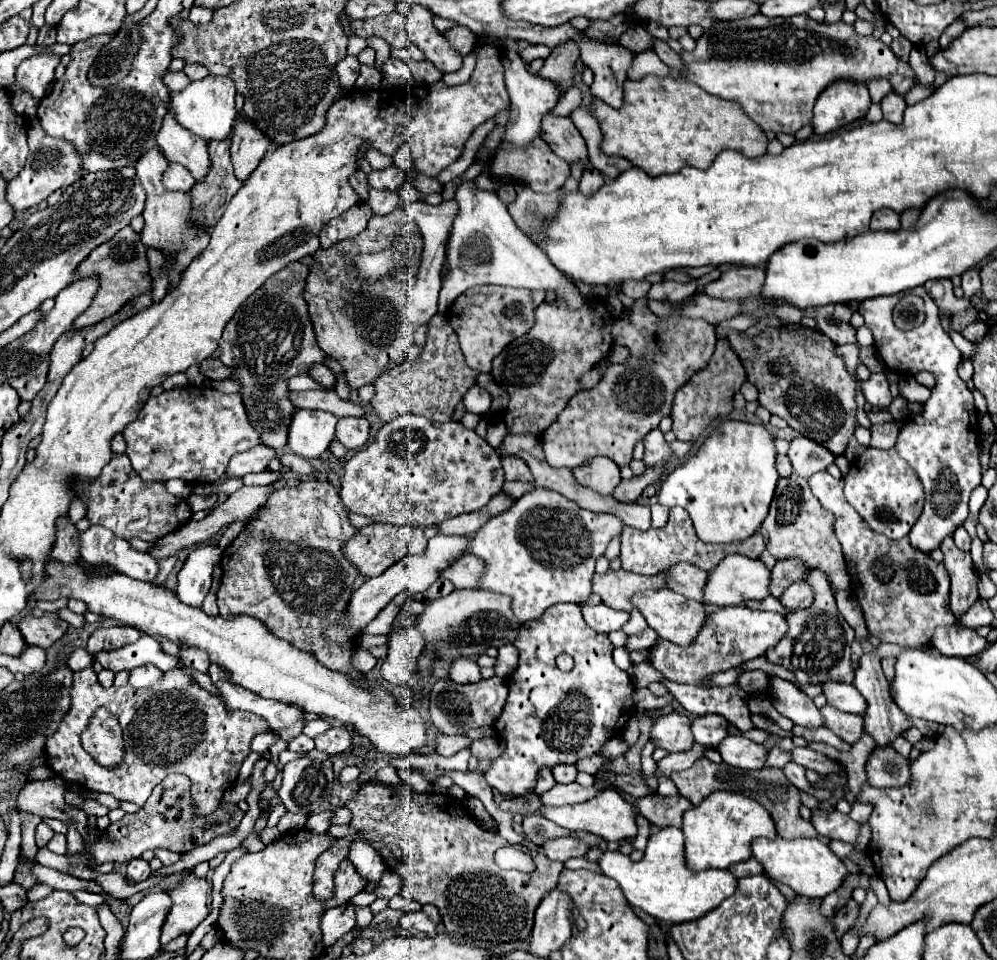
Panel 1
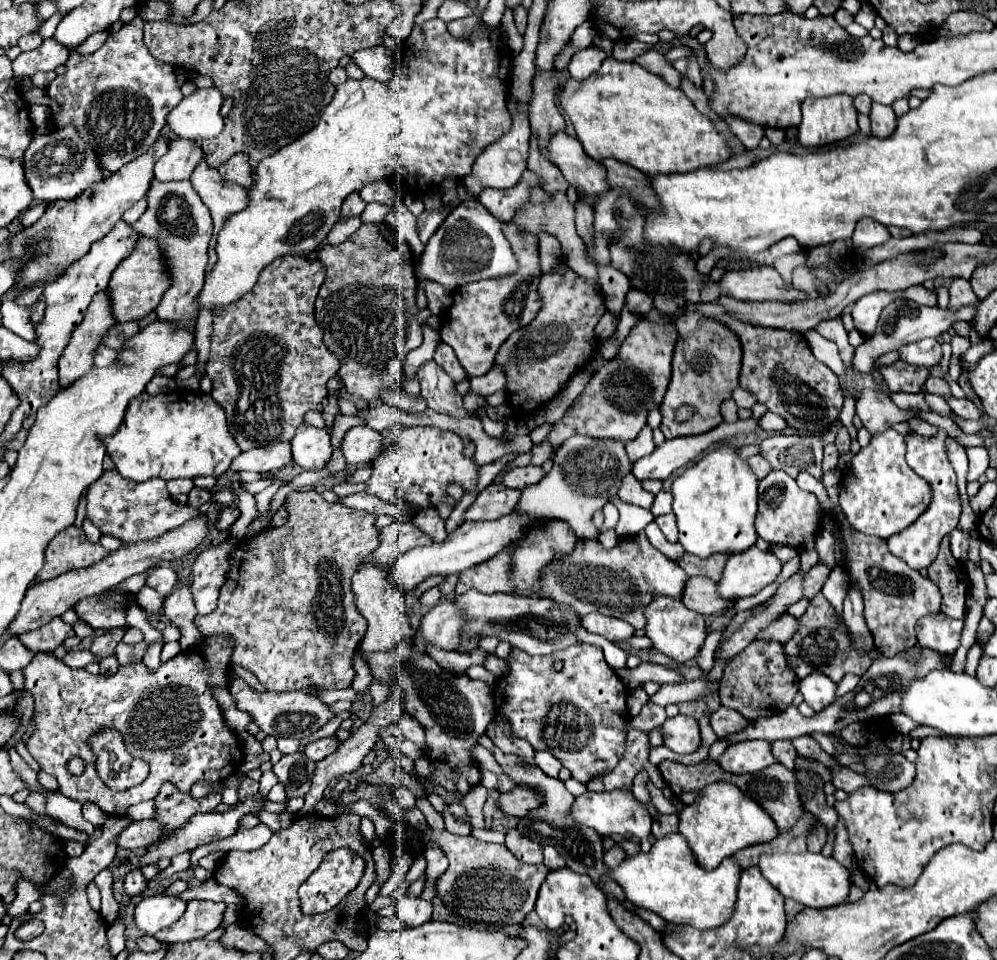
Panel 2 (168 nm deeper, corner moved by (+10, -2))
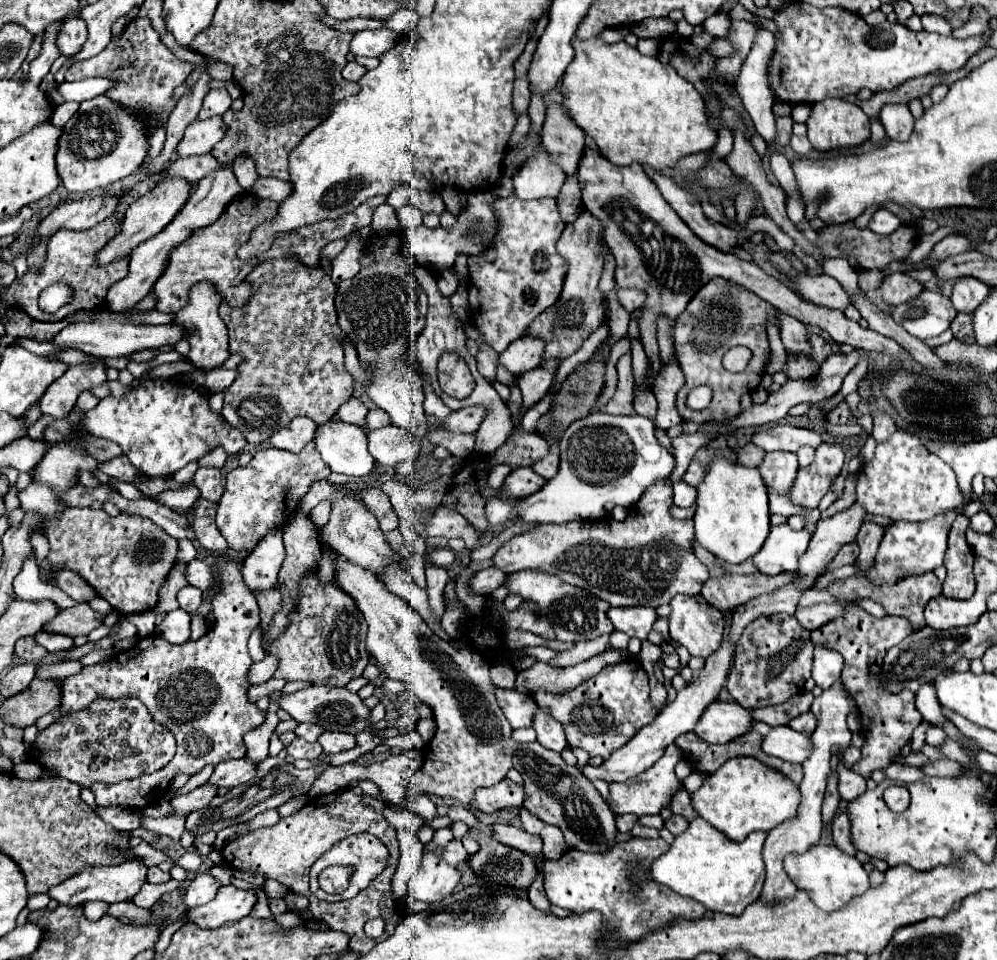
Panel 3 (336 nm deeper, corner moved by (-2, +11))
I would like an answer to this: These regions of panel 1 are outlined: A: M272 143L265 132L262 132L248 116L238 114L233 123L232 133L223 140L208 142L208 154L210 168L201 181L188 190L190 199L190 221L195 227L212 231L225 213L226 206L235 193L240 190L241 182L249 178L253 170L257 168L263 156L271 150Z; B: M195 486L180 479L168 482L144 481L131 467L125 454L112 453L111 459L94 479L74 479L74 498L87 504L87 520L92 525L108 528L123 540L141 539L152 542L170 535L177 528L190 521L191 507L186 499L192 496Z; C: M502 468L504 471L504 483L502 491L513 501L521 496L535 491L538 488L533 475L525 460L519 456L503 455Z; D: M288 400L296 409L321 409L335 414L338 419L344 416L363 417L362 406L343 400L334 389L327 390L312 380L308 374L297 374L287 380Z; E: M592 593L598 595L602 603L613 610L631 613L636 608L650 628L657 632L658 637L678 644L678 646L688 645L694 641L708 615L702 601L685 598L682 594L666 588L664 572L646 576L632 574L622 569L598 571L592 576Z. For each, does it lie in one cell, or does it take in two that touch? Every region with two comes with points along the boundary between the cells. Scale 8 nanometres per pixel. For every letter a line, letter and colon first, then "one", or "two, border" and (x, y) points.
A: two, border (230, 136), (228, 145), (229, 158), (234, 175), (240, 182)
B: two, border (164, 483), (167, 490), (185, 499)
C: two, border (504, 481), (519, 480), (533, 481)
D: two, border (325, 389), (316, 388), (290, 391)
E: two, border (665, 587), (638, 591), (630, 599), (634, 607)

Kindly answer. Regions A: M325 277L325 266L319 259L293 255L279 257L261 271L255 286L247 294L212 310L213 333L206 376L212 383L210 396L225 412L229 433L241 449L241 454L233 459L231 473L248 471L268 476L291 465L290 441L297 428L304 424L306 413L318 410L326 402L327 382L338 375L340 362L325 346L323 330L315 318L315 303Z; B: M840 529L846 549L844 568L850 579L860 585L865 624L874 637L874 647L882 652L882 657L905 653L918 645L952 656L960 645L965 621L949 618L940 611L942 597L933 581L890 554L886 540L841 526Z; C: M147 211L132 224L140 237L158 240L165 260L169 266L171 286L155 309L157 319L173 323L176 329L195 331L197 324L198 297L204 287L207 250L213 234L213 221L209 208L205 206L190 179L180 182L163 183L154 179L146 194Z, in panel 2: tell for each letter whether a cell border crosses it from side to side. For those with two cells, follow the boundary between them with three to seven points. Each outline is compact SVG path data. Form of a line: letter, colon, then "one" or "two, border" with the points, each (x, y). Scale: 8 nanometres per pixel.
A: two, border (289, 442), (271, 442), (267, 445), (241, 451)
B: two, border (939, 611), (925, 614), (915, 624), (915, 638), (918, 644)
C: one

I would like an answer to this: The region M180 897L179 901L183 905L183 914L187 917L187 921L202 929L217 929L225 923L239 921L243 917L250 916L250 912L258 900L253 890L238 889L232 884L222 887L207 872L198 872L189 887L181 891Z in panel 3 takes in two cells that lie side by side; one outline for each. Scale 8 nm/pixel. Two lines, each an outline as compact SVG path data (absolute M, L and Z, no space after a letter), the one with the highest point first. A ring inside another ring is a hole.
M198 872L189 887L181 891L179 901L183 909L200 907L209 903L220 889L220 883L207 872Z
M232 884L217 891L214 899L200 907L186 908L183 911L187 921L194 923L202 929L217 929L220 925L239 921L250 916L257 896L253 890L243 890Z

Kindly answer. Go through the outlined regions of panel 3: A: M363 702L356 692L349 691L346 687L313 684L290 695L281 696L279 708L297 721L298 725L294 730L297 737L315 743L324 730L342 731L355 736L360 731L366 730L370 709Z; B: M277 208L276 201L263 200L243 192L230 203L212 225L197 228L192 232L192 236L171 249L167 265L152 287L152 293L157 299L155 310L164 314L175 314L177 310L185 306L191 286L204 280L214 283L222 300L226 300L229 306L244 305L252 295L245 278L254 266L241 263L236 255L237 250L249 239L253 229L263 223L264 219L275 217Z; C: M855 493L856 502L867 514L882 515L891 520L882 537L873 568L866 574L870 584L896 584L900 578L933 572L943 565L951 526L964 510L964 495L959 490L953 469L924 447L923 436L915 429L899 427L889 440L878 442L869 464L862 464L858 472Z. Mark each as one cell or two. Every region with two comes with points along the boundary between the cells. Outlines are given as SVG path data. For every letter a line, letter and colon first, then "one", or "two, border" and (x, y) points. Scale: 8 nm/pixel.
A: two, border (298, 723), (313, 722), (323, 730)
B: one
C: two, border (962, 504), (945, 509), (926, 520), (901, 519), (891, 522)

